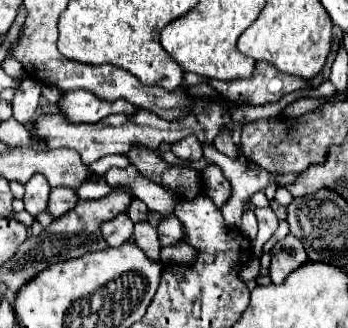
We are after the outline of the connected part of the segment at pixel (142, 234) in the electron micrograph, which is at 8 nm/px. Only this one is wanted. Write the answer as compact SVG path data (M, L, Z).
M147 221L143 223L135 223L133 229L133 241L151 257L151 259L159 259L159 239L157 239L157 229L153 229Z

